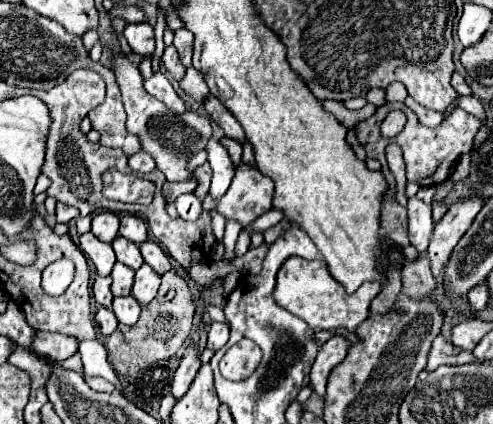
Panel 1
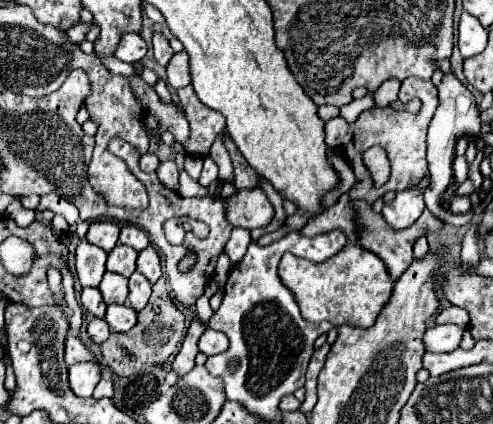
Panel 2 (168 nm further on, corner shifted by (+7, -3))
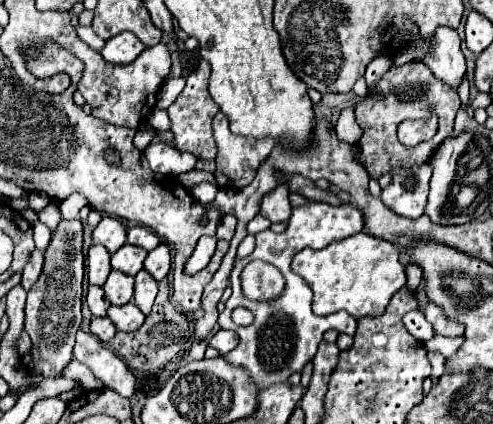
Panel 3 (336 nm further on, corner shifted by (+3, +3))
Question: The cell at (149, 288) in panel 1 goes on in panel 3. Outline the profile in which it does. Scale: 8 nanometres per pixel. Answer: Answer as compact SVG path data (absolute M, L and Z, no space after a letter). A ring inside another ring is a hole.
M143 269L141 273L135 275L133 301L145 315L149 315L151 307L153 307L153 301L155 301L155 295L157 295L157 281Z

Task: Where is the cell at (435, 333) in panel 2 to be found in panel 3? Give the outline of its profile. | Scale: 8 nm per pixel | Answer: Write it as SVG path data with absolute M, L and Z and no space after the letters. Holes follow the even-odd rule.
M419 309L409 311L403 317L403 325L407 327L407 331L417 339L417 341L429 341L433 337L433 327L429 325L429 321L425 321L423 313Z

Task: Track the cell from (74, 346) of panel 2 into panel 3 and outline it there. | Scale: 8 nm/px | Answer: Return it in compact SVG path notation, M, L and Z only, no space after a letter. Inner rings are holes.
M77 331L73 355L81 363L85 363L93 371L93 375L105 383L105 387L113 389L115 393L127 399L135 397L135 375L111 349L103 347L103 343L97 337L93 337L93 333Z

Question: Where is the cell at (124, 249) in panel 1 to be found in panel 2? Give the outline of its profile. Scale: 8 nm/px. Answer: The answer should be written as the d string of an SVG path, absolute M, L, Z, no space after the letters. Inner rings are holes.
M117 243L113 247L113 251L109 253L107 271L119 273L123 277L129 277L135 271L135 261L137 261L137 251L133 251L131 247L125 247L125 245Z

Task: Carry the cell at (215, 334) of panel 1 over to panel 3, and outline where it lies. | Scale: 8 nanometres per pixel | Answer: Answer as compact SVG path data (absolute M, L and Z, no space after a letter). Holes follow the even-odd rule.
M225 329L217 331L217 333L209 339L209 345L211 345L211 347L215 347L221 355L229 353L231 349L235 349L235 347L237 347L237 343L239 343L239 337L237 337L233 331L225 331Z

